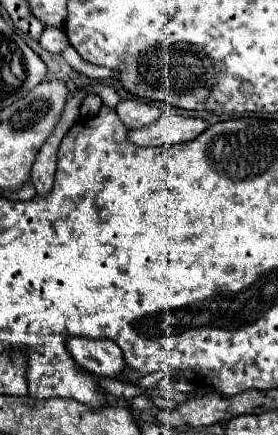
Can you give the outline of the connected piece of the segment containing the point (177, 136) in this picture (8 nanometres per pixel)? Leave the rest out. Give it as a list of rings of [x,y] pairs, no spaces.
[[[164,113],[156,123],[150,123],[150,127],[142,127],[140,131],[128,131],[128,139],[134,145],[144,145],[144,147],[174,145],[174,143],[186,143],[186,139],[194,139],[206,127],[208,123],[202,119]]]

